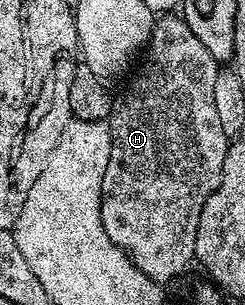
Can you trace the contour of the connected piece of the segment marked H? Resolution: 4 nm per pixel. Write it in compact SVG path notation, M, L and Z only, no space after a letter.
M162 16L144 50L142 67L130 87L117 99L110 124L110 159L102 181L100 216L104 232L154 282L165 284L178 278L190 262L195 261L194 249L204 204L222 179L228 139L216 113L216 76L220 63L200 44L196 32L180 16Z

